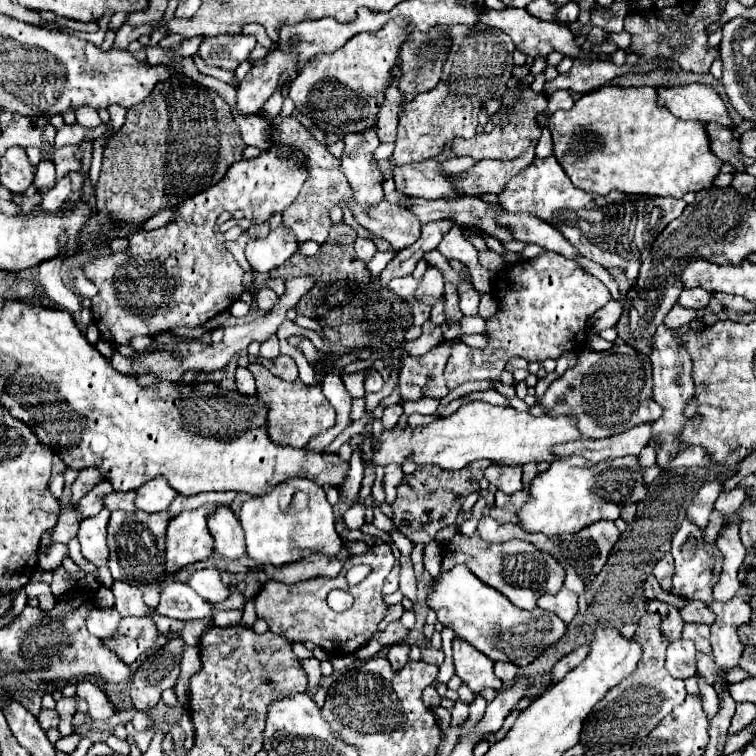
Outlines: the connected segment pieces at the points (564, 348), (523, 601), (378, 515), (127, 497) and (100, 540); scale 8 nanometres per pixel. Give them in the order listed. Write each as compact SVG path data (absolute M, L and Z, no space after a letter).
M543 252L537 258L525 260L515 272L507 272L507 268L501 270L495 276L493 290L499 300L499 312L487 320L489 346L485 350L461 344L453 348L445 366L449 388L469 380L499 380L513 356L543 362L547 358L559 358L563 352L583 350L589 318L611 300L601 280L555 252Z
M455 534L443 546L441 570L447 572L457 564L465 564L481 582L499 590L515 606L525 608L525 610L533 610L537 606L539 596L547 594L547 592L559 592L559 588L563 586L563 580L565 580L563 566L551 554L541 552L539 548L535 548L533 544L523 542L523 540L509 540L503 544L491 544L479 536L467 538L463 534Z
M373 500L373 504L371 504L371 510L373 510L373 524L375 524L379 530L383 530L383 532L391 532L391 530L395 528L395 524L381 512L379 506L381 506L381 504L379 504L377 500Z
M127 490L127 492L113 492L107 500L105 500L105 506L109 508L109 510L129 510L129 512L133 512L133 510L137 510L135 508L135 490Z
M103 508L97 516L85 518L79 526L79 534L77 540L81 544L81 552L83 556L99 566L107 566L109 564L109 548L107 548L107 522L109 522L109 510Z

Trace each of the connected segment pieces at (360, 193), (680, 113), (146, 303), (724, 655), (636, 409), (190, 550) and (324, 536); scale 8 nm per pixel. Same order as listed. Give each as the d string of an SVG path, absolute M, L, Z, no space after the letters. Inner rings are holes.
M373 128L359 134L345 136L345 150L341 156L341 172L347 176L353 188L353 200L357 206L369 210L383 200L381 170L375 168L373 150L379 146L379 138Z
M709 84L659 88L659 104L665 102L677 118L731 126L731 116L723 98Z
M267 150L253 160L239 160L227 170L227 174L217 184L213 184L205 192L199 192L199 196L187 198L181 206L177 206L177 216L171 224L161 226L153 232L139 230L129 236L127 250L87 260L85 276L99 288L99 292L91 298L91 312L101 336L117 348L129 346L133 336L155 336L159 332L175 328L203 326L213 316L229 310L233 300L243 294L243 270L231 256L231 252L215 238L215 222L219 214L241 210L245 218L251 220L255 226L265 224L271 220L273 214L283 212L297 198L305 176L307 174L303 172L303 168L299 168L299 158L293 158L291 152Z
M741 594L733 596L727 602L711 600L707 606L717 614L717 620L711 626L711 644L715 662L719 668L723 668L725 676L729 668L737 666L737 660L743 652L743 644L737 636L737 626L749 620L751 606Z
M615 344L605 352L579 352L577 364L559 376L539 402L551 416L577 416L579 428L587 438L615 436L637 424L655 422L663 414L663 408L653 400L649 358L627 344Z
M207 504L207 506L199 506L195 510L185 510L169 522L167 548L165 548L165 552L167 552L167 562L165 562L167 572L177 572L191 562L197 562L197 560L211 556L211 534L207 530L207 516L211 516L221 506L225 506L225 504Z
M307 478L289 480L285 484L275 486L273 492L265 496L249 498L241 506L239 522L245 530L247 556L255 560L257 566L263 566L263 564L285 566L289 562L301 560L315 552L333 556L335 552L339 552L343 544L339 534L335 532L335 518L333 518L331 504L325 498L325 490ZM285 494L291 494L292 506L287 506ZM293 496L303 496L303 504L307 498L307 506L300 505L300 502L296 503Z

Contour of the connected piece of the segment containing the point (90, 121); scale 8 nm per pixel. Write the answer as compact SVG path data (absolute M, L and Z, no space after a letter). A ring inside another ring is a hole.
M89 106L77 108L77 110L75 110L75 116L77 116L77 122L79 122L81 126L101 126L101 124L103 124L103 120L101 120L99 114L97 114L97 110L93 110L93 108L89 108Z

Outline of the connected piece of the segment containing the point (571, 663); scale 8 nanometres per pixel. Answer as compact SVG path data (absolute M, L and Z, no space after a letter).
M587 644L579 646L579 648L573 650L571 654L563 656L563 658L553 666L553 670L551 670L551 682L561 680L561 678L571 670L571 668L575 668L575 666L585 658L585 654L587 654Z

